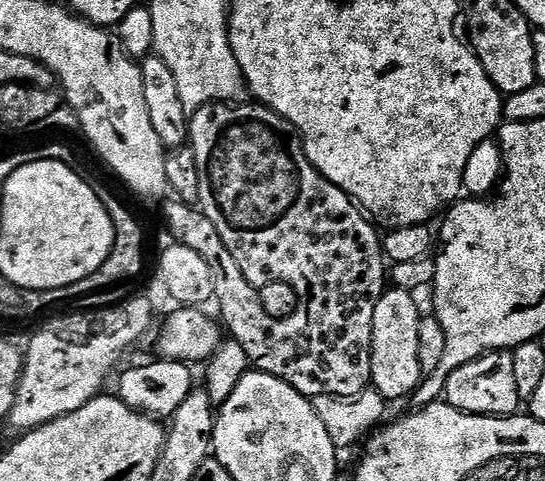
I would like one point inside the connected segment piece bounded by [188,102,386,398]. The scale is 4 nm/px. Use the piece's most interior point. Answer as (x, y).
(282, 219)

